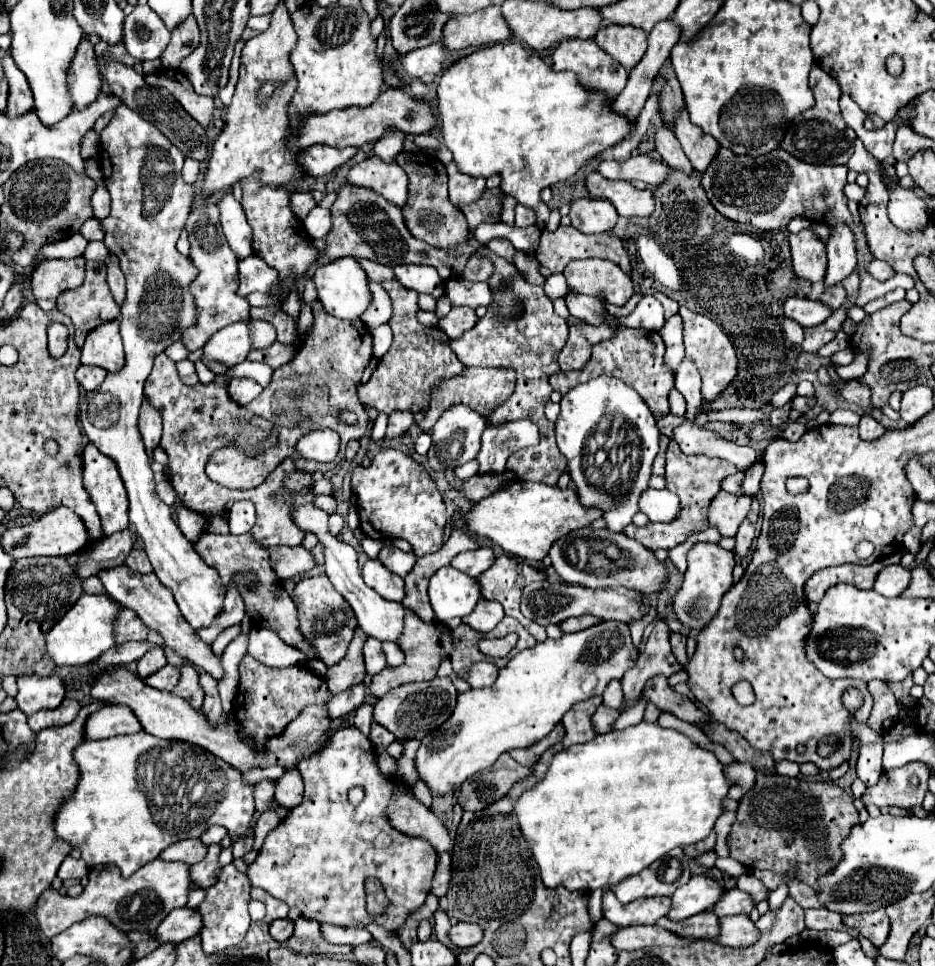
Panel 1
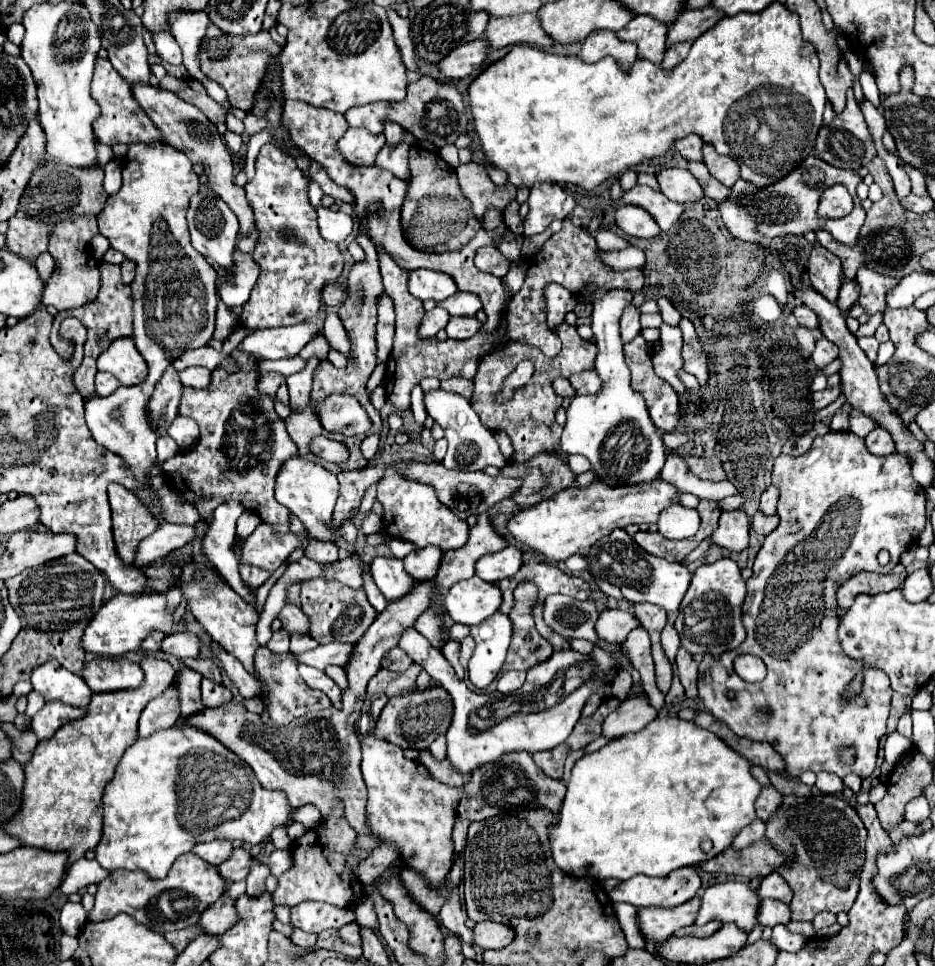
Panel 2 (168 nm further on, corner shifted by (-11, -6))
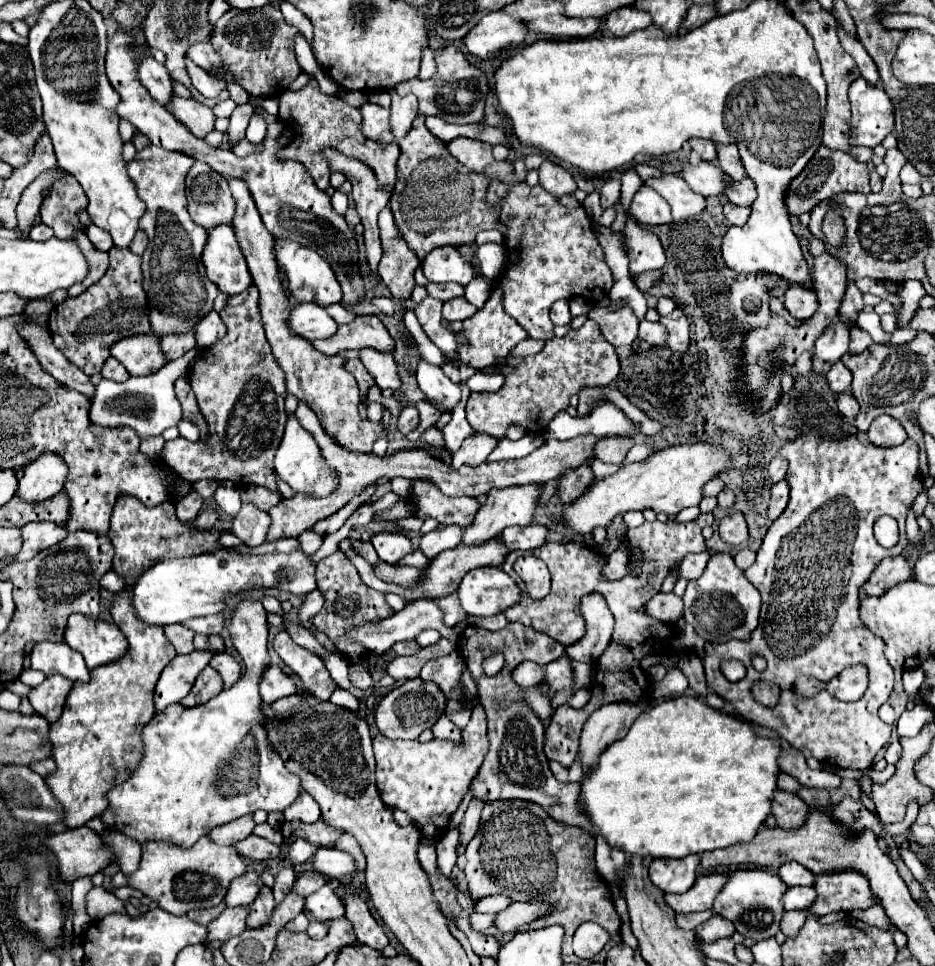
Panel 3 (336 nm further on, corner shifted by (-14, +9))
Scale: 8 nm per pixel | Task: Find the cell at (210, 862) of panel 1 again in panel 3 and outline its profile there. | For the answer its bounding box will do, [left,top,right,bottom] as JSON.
[235,834,279,860]

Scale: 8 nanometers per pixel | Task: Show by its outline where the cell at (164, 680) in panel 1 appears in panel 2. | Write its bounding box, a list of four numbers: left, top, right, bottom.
[178,669,204,717]

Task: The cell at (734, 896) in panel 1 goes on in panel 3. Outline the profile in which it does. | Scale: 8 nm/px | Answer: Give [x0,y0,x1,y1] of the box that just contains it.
[783,886,815,910]

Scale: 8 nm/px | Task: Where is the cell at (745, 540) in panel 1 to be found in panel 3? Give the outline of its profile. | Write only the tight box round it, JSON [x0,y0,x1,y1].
[767,480,789,520]

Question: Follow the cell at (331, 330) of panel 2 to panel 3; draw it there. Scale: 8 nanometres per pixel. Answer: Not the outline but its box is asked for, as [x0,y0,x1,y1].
[359,348,399,390]

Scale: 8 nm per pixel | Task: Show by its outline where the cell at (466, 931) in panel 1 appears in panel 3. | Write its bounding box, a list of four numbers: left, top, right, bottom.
[495,902,549,932]

